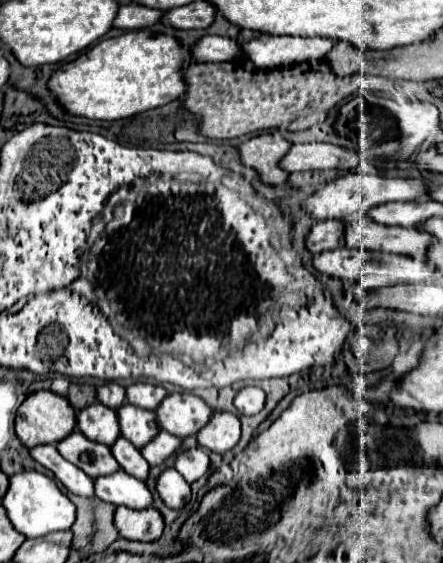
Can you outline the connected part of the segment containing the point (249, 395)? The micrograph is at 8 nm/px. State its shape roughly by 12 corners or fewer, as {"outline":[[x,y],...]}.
{"outline":[[244,387],[234,397],[238,415],[264,407],[260,387]]}

